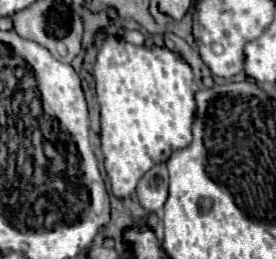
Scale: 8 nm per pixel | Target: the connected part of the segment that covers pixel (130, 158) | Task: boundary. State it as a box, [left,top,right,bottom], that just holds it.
[93,36,195,199]

